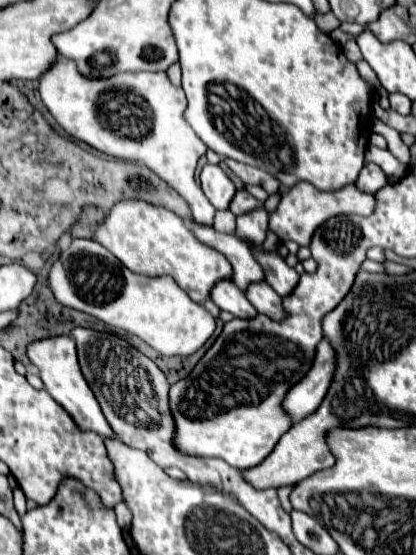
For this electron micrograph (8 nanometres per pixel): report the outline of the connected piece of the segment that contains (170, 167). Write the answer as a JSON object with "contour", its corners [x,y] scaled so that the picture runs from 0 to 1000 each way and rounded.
{"contour":[[[147,106],[94,150],[108,193],[171,247],[281,286],[344,290],[454,366],[469,402],[512,405],[517,377],[464,323],[474,290],[498,265],[440,218],[445,168],[406,146],[397,128],[281,132],[262,142],[214,142],[185,128],[175,110]]]}

